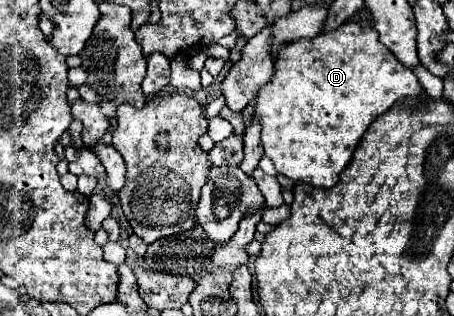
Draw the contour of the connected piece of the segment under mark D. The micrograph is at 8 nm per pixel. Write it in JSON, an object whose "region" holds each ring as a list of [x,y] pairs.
{"region":[[[345,22],[333,32],[323,32],[309,40],[295,40],[279,50],[273,78],[259,90],[255,98],[255,112],[261,118],[261,140],[265,154],[273,160],[279,174],[293,184],[311,184],[319,188],[333,188],[339,172],[351,162],[353,150],[363,138],[371,122],[391,110],[397,102],[423,96],[423,86],[417,76],[403,66],[377,38],[371,26]]]}

